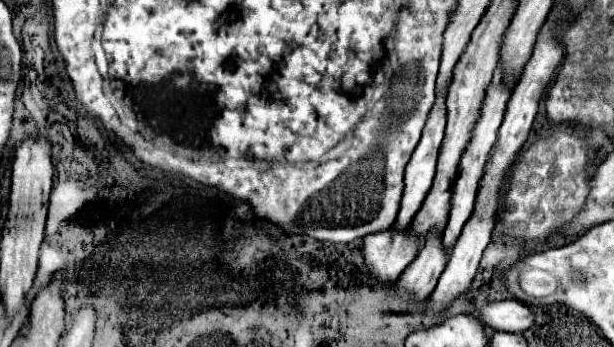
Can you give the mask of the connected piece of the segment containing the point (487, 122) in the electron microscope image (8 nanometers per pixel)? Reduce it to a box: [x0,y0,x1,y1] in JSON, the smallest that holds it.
[444,70,510,248]

